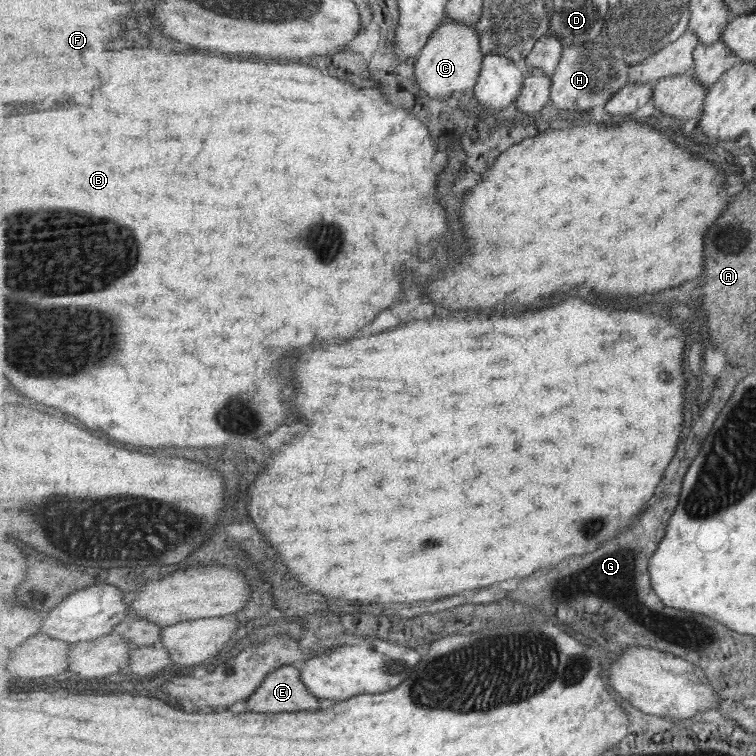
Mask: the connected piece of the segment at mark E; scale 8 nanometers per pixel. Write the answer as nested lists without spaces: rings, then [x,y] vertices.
[[[285,665],[270,672],[258,691],[246,701],[245,712],[315,712],[325,709],[326,705],[303,683],[302,672],[298,666]]]

